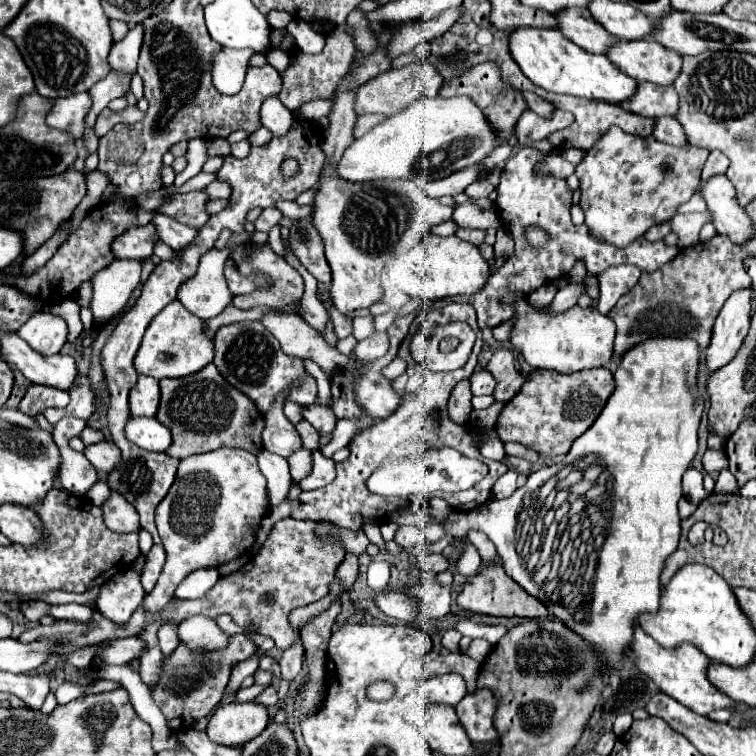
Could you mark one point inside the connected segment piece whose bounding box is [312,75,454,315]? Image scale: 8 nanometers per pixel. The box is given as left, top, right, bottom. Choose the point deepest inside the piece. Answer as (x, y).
(359, 223)

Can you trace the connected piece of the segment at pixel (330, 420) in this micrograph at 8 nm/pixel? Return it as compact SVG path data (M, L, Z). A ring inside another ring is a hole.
M308 405L304 407L302 411L302 417L312 423L320 435L328 433L328 431L334 431L334 425L336 425L336 415L330 407L322 407L322 405Z

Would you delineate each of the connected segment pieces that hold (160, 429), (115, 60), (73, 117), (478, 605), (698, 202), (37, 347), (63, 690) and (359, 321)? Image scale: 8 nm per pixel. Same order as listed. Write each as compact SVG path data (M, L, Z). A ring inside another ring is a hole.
M130 417L126 423L126 437L138 447L154 453L164 453L172 445L170 429L154 417Z
M136 25L134 29L128 31L128 35L120 43L112 45L108 61L114 71L132 71L132 73L136 71L142 37L144 37L144 25Z
M78 93L72 97L64 97L54 101L52 111L46 115L46 123L50 127L62 129L72 133L76 139L82 137L84 131L84 117L92 105L90 93Z
M488 565L484 567L480 573L476 573L468 585L464 585L464 589L460 591L458 599L456 599L458 607L464 611L472 611L472 613L482 613L482 615L494 615L494 617L536 617L536 619L544 619L546 617L546 605L542 601L538 601L536 597L528 595L520 585L516 585L516 581L512 581L502 565Z
M696 191L692 197L690 197L690 201L686 201L686 203L682 203L680 205L680 209L678 209L678 213L691 213L695 211L704 212L706 211L706 203L704 203L704 199L702 199L702 195Z
M34 313L18 331L18 335L38 353L54 355L60 353L66 343L66 321L50 313Z
M62 683L60 687L56 687L54 697L56 697L58 705L64 705L64 703L70 703L72 699L78 699L80 695L88 695L88 693L100 693L98 683L92 683L90 687L80 687L74 683Z
M368 315L368 317L356 317L354 319L354 337L356 339L364 339L364 337L370 337L374 331L374 317Z

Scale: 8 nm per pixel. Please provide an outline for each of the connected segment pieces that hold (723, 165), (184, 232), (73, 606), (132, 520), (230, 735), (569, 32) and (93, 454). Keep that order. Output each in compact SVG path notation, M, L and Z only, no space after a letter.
M712 151L712 153L708 155L706 165L704 165L702 181L706 181L708 177L714 177L714 175L724 175L726 169L728 169L728 165L730 165L730 161L728 161L728 157L726 157L724 153L720 153L720 151Z
M160 213L154 217L154 223L156 223L160 239L168 247L172 247L174 251L180 251L180 249L188 247L194 241L196 233L198 233L198 229L186 227L186 225L174 221L172 217L166 217L166 215L160 215Z
M68 603L68 605L52 605L48 609L50 617L54 619L72 619L72 621L88 621L88 617L92 615L92 611L86 611L86 605L78 605L78 603Z
M112 491L110 499L104 503L102 511L104 511L104 523L110 531L132 533L132 531L140 529L136 509L132 505L128 505L128 501L116 491Z
M226 703L218 705L208 723L208 737L220 745L244 745L264 731L268 711L258 703Z
M566 9L556 15L556 19L560 23L560 31L588 53L606 55L608 49L620 41L618 37L612 37L612 33L608 33L598 21L594 21L588 9Z
M104 439L104 441L98 441L98 443L86 445L84 455L96 467L98 475L106 475L116 465L120 465L120 449L110 439Z

